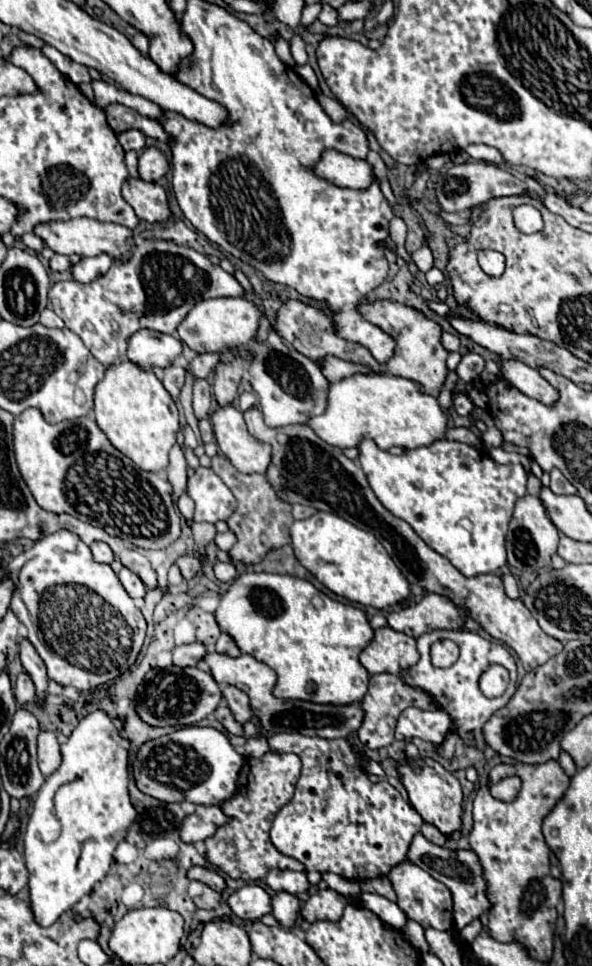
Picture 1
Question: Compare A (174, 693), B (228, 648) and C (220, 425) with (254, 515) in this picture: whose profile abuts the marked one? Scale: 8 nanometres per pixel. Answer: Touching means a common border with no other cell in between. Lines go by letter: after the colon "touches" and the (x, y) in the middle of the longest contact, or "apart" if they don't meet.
A: apart
B: apart
C: touches (236, 467)

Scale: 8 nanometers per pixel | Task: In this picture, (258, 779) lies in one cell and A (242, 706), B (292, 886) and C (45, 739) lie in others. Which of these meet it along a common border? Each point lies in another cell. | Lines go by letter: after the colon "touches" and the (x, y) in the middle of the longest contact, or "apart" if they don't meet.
A: apart
B: touches (283, 869)
C: apart

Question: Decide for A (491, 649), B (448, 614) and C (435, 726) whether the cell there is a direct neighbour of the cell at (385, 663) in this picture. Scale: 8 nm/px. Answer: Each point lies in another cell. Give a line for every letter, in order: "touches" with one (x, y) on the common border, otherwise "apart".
A: touches (418, 658)
B: touches (401, 632)
C: apart

